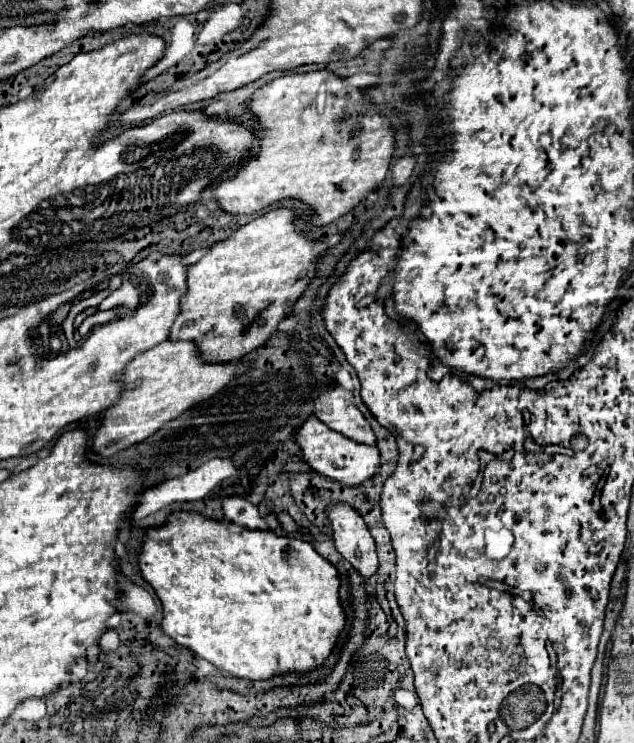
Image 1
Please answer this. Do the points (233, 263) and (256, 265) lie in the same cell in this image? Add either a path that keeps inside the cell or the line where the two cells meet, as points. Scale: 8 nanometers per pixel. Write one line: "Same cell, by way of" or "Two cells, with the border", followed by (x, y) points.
Same cell, by way of (245, 259)

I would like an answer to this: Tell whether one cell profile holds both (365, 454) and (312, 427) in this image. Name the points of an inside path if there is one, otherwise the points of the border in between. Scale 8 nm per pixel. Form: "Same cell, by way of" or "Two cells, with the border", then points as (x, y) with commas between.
Same cell, by way of (332, 436), (309, 438)

